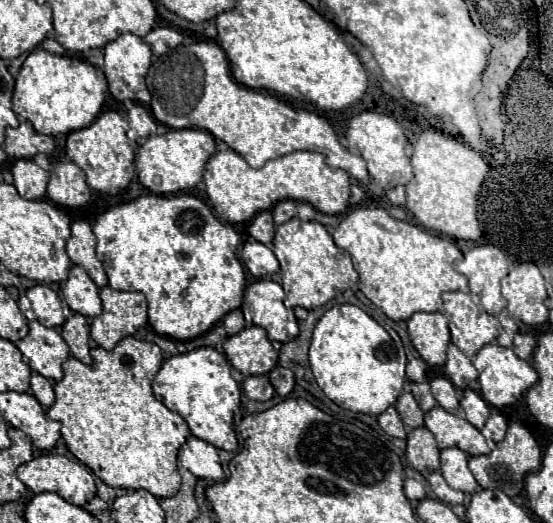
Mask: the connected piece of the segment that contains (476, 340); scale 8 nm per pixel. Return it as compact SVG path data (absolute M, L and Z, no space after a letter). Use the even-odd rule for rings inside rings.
M470 285L466 291L446 291L442 295L444 311L458 333L452 333L454 345L466 355L476 355L484 345L496 341L498 319L472 301Z

